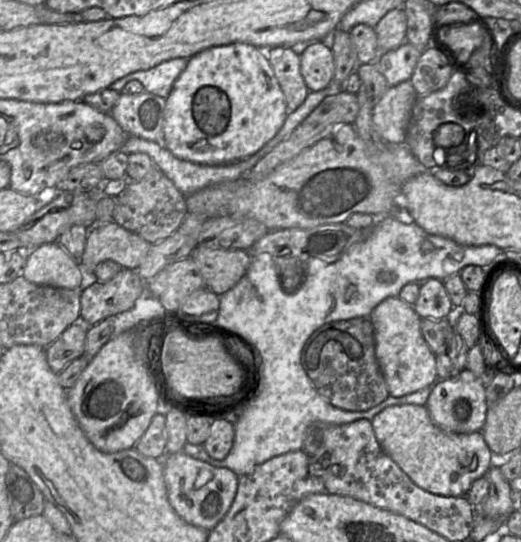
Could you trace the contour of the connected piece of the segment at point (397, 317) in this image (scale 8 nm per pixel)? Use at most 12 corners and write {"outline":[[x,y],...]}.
{"outline":[[413,306],[369,315],[389,396],[432,387],[435,354]]}

